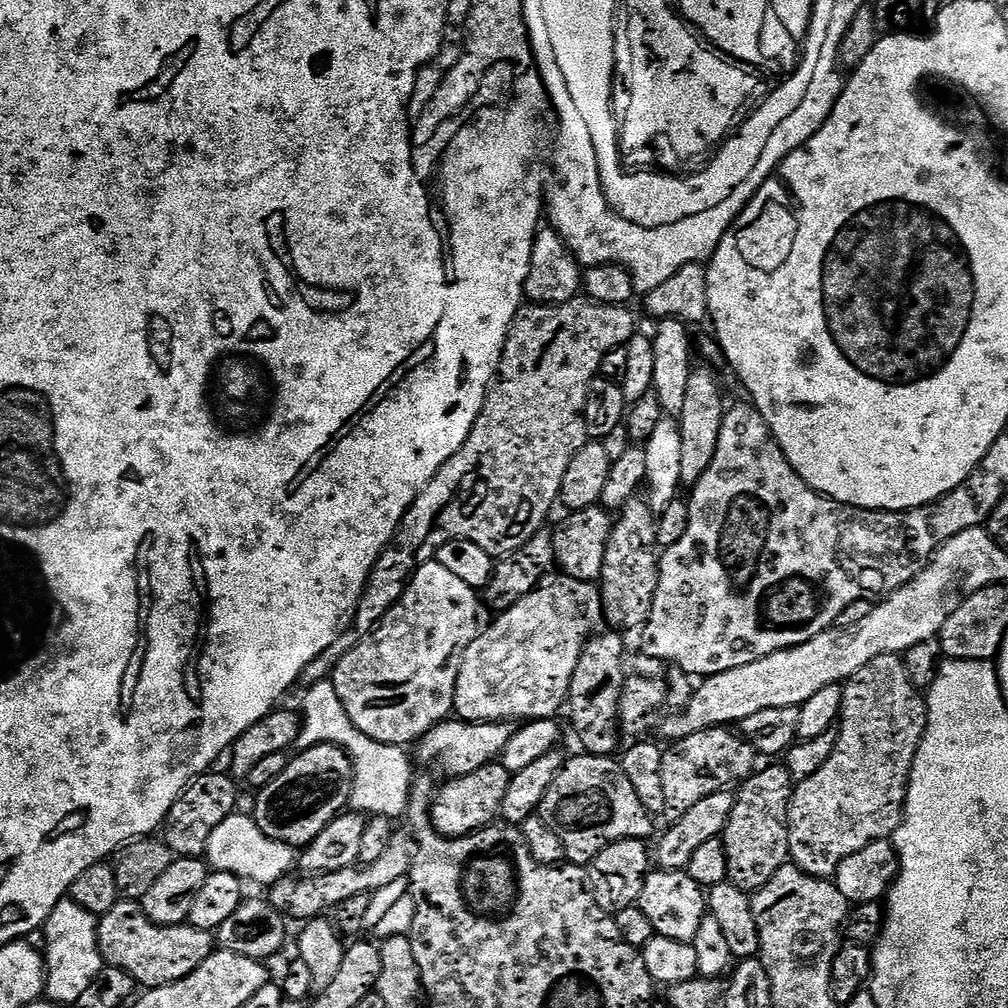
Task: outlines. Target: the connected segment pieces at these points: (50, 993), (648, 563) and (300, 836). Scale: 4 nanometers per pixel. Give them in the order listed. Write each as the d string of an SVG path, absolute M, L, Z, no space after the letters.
M71 898L59 900L50 914L48 923L42 929L48 935L46 948L46 996L53 1005L79 1005L82 994L90 987L90 982L98 978L104 969L104 956L100 952L100 926L98 918L74 902Z
M640 494L632 496L630 502L624 504L619 516L612 526L610 542L606 546L606 562L602 562L598 581L602 612L612 624L625 624L628 628L640 630L650 618L660 577L656 539L658 520L647 499Z
M320 744L313 748L301 751L298 755L293 755L289 759L286 770L270 782L270 786L259 789L256 800L256 812L254 819L256 825L272 840L277 840L283 844L289 844L293 850L303 850L308 847L330 822L334 822L336 817L341 815L349 807L351 790L355 782L355 770L352 768L352 760L348 753L333 744Z

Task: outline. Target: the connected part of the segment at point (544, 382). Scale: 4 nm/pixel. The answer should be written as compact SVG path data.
M577 298L566 302L565 304L528 304L521 306L516 311L514 322L508 331L508 337L504 343L504 353L500 359L500 367L496 370L496 378L492 382L491 388L488 389L488 397L484 399L484 405L480 411L480 416L474 422L474 426L470 430L470 434L466 438L466 442L458 449L445 464L438 470L438 474L434 474L434 478L425 486L418 494L418 498L408 507L408 513L402 518L400 529L396 531L396 536L392 542L386 546L386 550L378 558L375 568L373 568L370 578L366 582L366 586L362 590L362 598L356 607L355 617L350 627L340 635L334 642L334 646L330 646L330 650L326 650L314 660L310 662L310 666L306 666L302 680L305 685L311 686L316 683L327 681L333 671L335 671L339 662L348 652L351 652L361 639L369 636L371 632L378 627L384 615L392 609L398 602L398 598L402 598L404 587L408 581L423 564L429 564L430 561L436 559L438 550L442 550L442 546L446 546L446 542L451 540L469 540L470 542L478 542L478 546L482 546L482 550L486 550L486 554L490 554L494 558L503 558L509 556L511 552L516 552L522 546L526 546L526 542L530 542L530 538L534 538L536 532L541 531L545 527L544 524L548 520L548 515L552 512L552 507L557 507L560 499L560 487L562 486L562 478L566 474L566 466L570 466L570 458L574 458L574 454L578 454L578 450L582 450L582 446L589 443L588 431L586 430L586 422L584 421L584 411L586 410L586 394L590 390L592 383L600 376L600 367L602 366L602 358L606 358L606 354L610 354L610 350L627 345L630 337L637 335L636 316L632 313L633 309L628 306L606 306L599 304L587 298Z

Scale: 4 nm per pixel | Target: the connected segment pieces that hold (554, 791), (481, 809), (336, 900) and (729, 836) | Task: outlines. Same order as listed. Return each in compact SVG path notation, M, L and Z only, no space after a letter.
M579 754L565 763L554 778L550 790L542 798L538 815L562 838L567 855L577 865L591 865L592 859L619 840L649 839L653 813L642 806L642 798L634 794L630 778L622 770L620 760L612 756Z
M493 762L474 770L474 774L449 779L448 785L441 790L436 800L434 798L430 808L436 832L448 840L457 840L469 836L471 832L478 832L481 828L495 825L503 813L512 777L513 773L506 770L503 762Z
M393 831L390 838L390 850L382 854L382 858L373 864L360 864L351 868L321 872L319 874L301 875L301 880L296 874L289 874L280 879L276 884L267 889L266 899L274 905L279 912L293 921L307 922L328 914L331 908L340 908L359 896L371 897L378 890L386 886L394 886L394 882L404 880L411 873L412 860L416 856L416 841L407 831Z
M783 763L773 764L776 764L773 768L761 767L739 785L736 805L722 833L728 858L728 880L749 894L764 888L790 860L788 807L792 805L794 781Z

